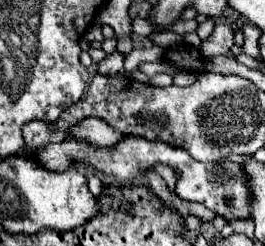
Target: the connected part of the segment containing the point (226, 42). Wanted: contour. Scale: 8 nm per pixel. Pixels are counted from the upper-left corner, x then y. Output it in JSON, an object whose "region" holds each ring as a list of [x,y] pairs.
{"region":[[[216,24],[214,34],[202,42],[200,56],[204,60],[214,60],[216,56],[230,54],[230,48],[234,46],[234,34],[228,24]]]}

